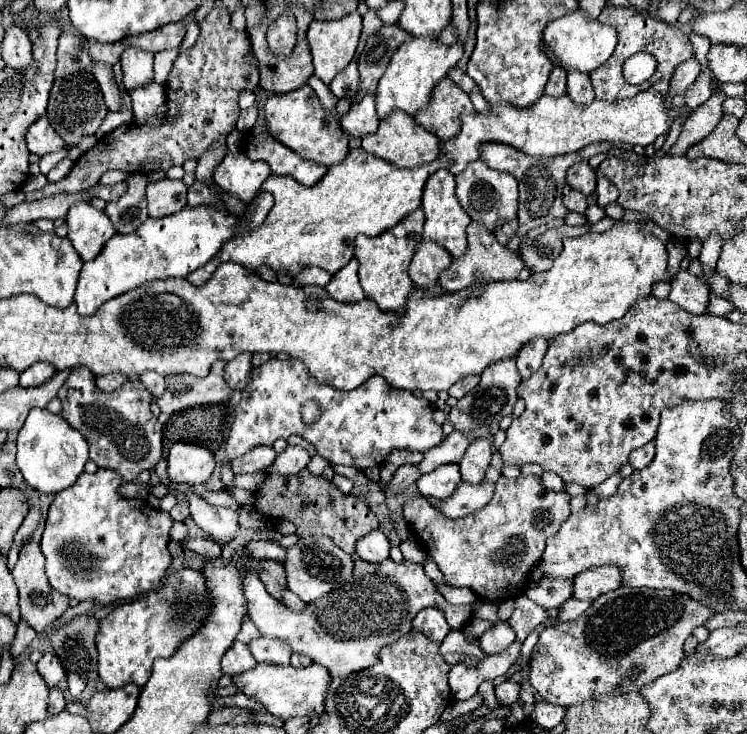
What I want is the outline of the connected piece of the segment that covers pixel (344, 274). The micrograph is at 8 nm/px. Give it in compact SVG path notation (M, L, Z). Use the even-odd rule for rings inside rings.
M356 257L332 277L332 281L326 285L326 291L332 299L342 301L342 303L364 299L364 293L358 281L358 259Z

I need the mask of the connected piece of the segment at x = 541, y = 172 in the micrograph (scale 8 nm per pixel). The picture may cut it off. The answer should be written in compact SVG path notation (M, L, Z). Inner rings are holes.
M482 145L482 161L486 161L490 167L498 171L508 171L518 179L520 185L520 203L518 203L518 231L510 239L508 247L512 251L518 251L520 241L526 237L528 231L534 227L546 225L552 219L564 219L568 215L568 209L562 203L562 187L566 183L566 169L580 161L578 153L568 153L568 155L558 155L558 157L532 157L528 153L522 153L514 147L508 145Z

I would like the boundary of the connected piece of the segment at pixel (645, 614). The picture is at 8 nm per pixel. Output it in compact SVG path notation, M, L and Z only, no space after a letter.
M622 585L598 597L582 617L550 625L540 633L532 649L528 681L546 703L560 707L608 693L640 691L642 685L680 665L686 637L712 615L710 609L680 593Z

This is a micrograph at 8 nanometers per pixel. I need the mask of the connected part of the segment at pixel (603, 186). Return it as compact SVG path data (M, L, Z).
M596 169L596 195L598 195L598 205L606 207L610 201L618 199L618 191L614 187L612 181L608 181L606 177L602 177L604 173L600 173L600 169Z

